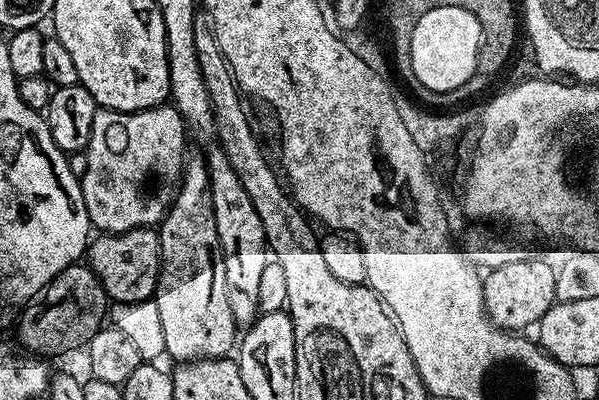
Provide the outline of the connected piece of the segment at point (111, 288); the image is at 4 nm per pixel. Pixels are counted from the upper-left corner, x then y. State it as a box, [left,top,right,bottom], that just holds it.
[85,228,159,304]

